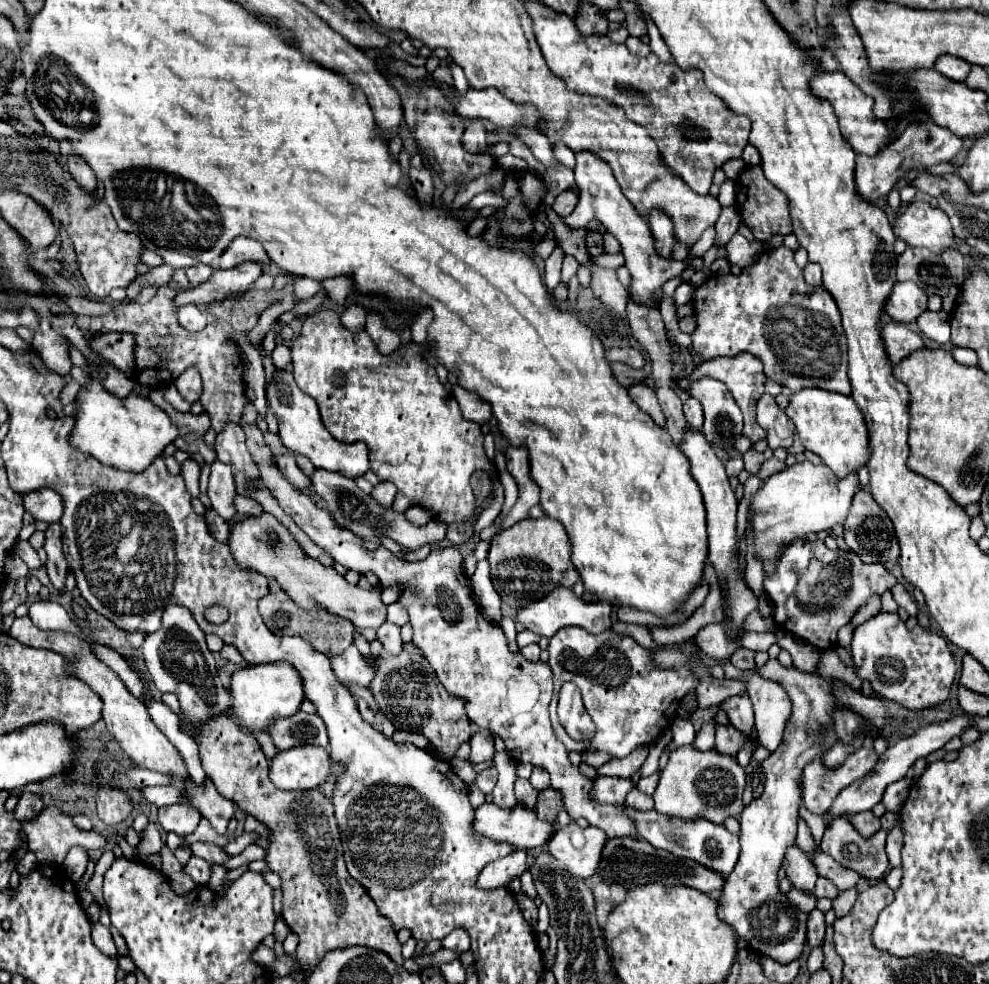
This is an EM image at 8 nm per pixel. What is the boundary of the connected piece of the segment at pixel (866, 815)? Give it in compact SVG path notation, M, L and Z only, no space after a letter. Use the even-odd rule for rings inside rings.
M864 811L860 815L850 815L848 817L852 825L862 833L862 835L872 835L880 829L880 819L872 811Z

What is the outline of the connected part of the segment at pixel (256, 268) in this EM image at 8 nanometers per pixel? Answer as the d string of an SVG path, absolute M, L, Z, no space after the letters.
M240 263L238 267L216 271L206 283L194 289L180 289L174 297L174 305L206 305L224 297L236 297L246 293L252 283L262 275L262 265L258 263Z

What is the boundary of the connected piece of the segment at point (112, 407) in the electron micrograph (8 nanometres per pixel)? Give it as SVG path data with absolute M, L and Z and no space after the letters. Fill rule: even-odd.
M96 377L80 387L74 407L74 427L68 435L68 443L74 449L92 455L100 463L118 469L144 471L152 459L158 457L162 449L178 437L178 427L170 421L166 411L154 405L148 397L130 393L126 399L120 399L106 391Z

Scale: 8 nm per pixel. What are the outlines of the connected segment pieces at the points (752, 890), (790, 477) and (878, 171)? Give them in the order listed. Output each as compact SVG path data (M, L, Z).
M770 659L762 669L762 677L784 683L786 691L792 701L792 717L786 727L786 737L764 763L762 769L766 773L766 787L760 799L754 799L748 807L742 811L740 819L740 859L734 867L734 871L728 875L722 897L720 897L720 909L718 917L732 925L738 935L760 955L778 959L780 963L790 963L800 957L804 939L806 939L806 913L800 913L794 909L792 903L788 903L786 895L778 891L778 869L782 865L782 859L796 843L796 821L798 821L798 807L802 801L800 791L800 779L806 763L820 759L826 769L838 769L848 755L852 755L870 735L876 739L880 735L878 727L874 727L870 721L864 721L860 731L854 735L850 743L836 741L832 747L824 747L822 743L814 743L814 737L820 735L826 727L832 727L832 717L838 709L838 699L834 695L834 679L824 679L820 675L808 675L798 671L796 667L782 667L776 659Z
M810 461L786 467L782 473L766 479L750 501L756 553L764 561L766 573L774 571L776 559L780 557L784 545L788 545L792 539L804 539L808 533L828 531L834 525L842 525L850 511L850 503L860 489L862 485L858 473L836 479L836 475L828 471L826 465L812 465Z
M922 121L922 123L910 123L894 141L894 151L884 149L874 157L868 155L858 155L856 159L856 187L866 201L880 201L888 191L894 187L894 183L900 181L900 177L916 167L930 169L940 163L948 163L952 157L956 157L962 151L964 139L954 135L950 129L938 127L936 123Z

